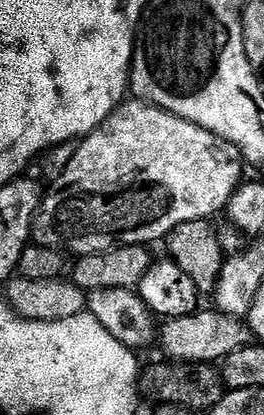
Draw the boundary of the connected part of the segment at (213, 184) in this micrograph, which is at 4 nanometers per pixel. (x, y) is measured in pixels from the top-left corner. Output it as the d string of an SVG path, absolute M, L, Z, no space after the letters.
M130 99L119 105L112 116L99 129L82 138L76 146L75 154L72 155L71 162L67 165L70 168L70 173L63 171L64 176L74 177L74 181L70 181L70 185L66 185L66 189L82 189L82 197L86 197L86 201L94 201L94 197L98 197L98 205L102 205L102 201L106 201L106 205L114 205L114 213L118 213L118 217L114 217L114 221L110 221L110 217L102 217L102 221L106 221L106 225L114 225L114 229L122 229L122 233L126 233L127 245L149 246L150 241L161 242L176 227L180 227L180 223L205 221L213 218L213 213L218 213L221 209L223 212L229 206L235 191L244 181L244 178L242 178L243 162L237 156L234 156L235 158L230 157L231 150L217 137L212 136L208 131L204 131L200 126L188 123L184 119L180 119L163 109L158 109L155 105L141 99Z

